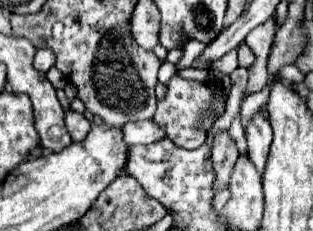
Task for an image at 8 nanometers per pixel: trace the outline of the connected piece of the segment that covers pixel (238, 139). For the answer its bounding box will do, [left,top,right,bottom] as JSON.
[228,111,247,154]

